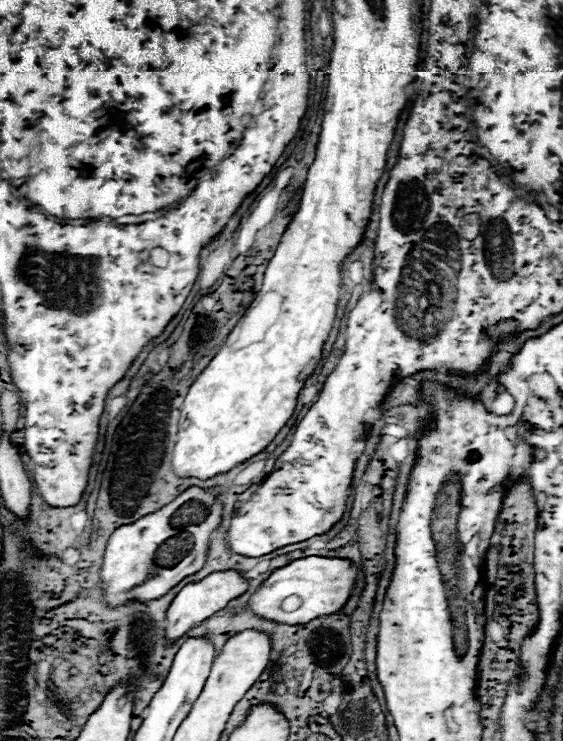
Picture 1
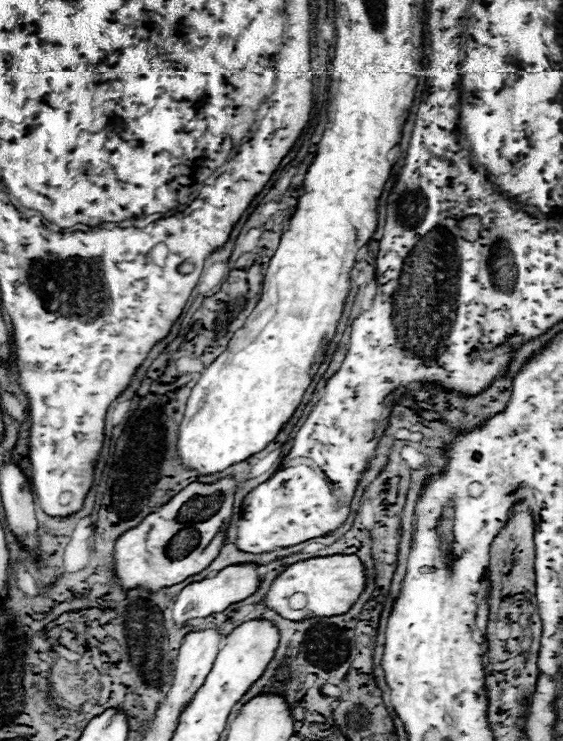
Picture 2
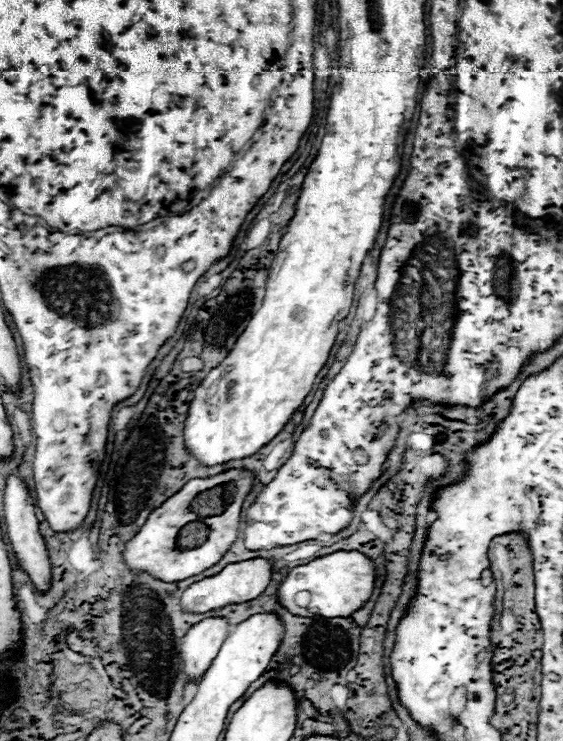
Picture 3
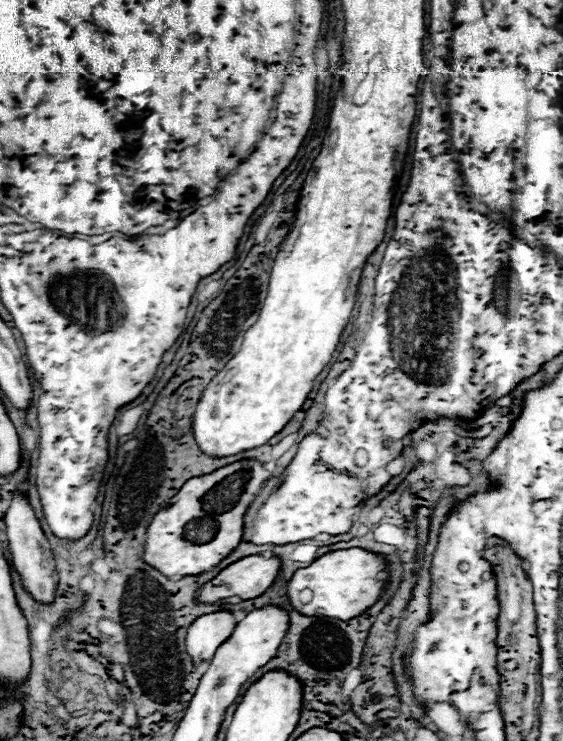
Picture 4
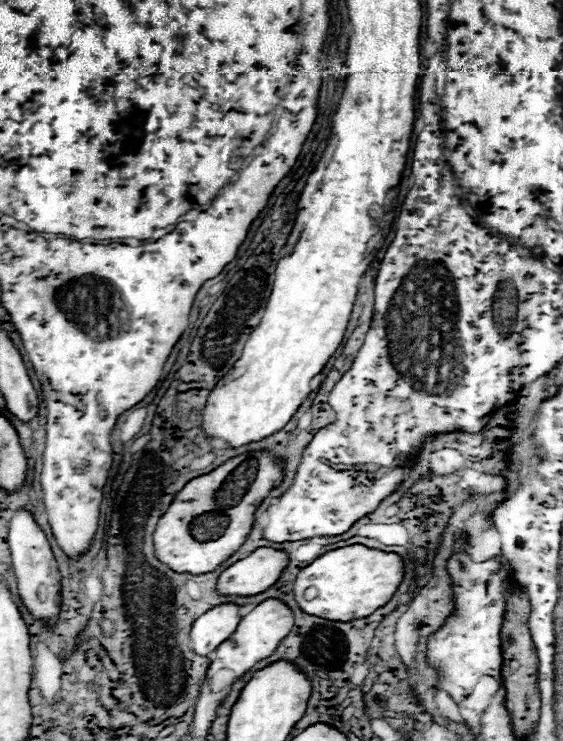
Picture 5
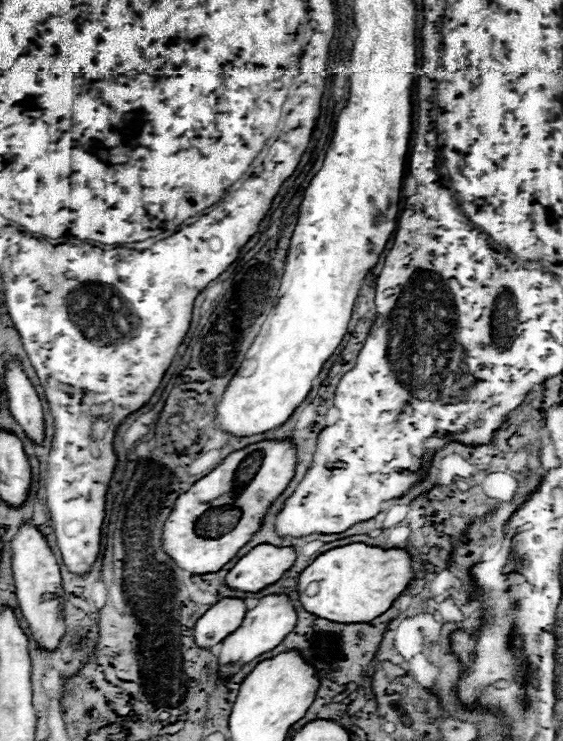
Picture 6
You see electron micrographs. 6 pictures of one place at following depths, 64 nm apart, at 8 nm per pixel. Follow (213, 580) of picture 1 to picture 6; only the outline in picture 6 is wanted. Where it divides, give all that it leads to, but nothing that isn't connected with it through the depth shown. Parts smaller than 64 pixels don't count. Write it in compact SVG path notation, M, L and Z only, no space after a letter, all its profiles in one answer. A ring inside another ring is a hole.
M260 544L256 546L254 550L250 550L226 576L226 584L230 588L236 588L236 590L244 590L244 592L258 592L274 582L278 582L282 578L282 574L294 564L296 560L296 552L292 546L272 546L272 544Z

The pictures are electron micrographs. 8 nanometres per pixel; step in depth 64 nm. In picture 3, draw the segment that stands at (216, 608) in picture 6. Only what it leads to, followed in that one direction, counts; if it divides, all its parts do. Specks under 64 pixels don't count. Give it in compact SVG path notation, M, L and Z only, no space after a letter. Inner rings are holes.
M204 618L186 632L182 644L182 662L184 672L190 678L202 678L216 658L228 632L230 626L226 618Z

